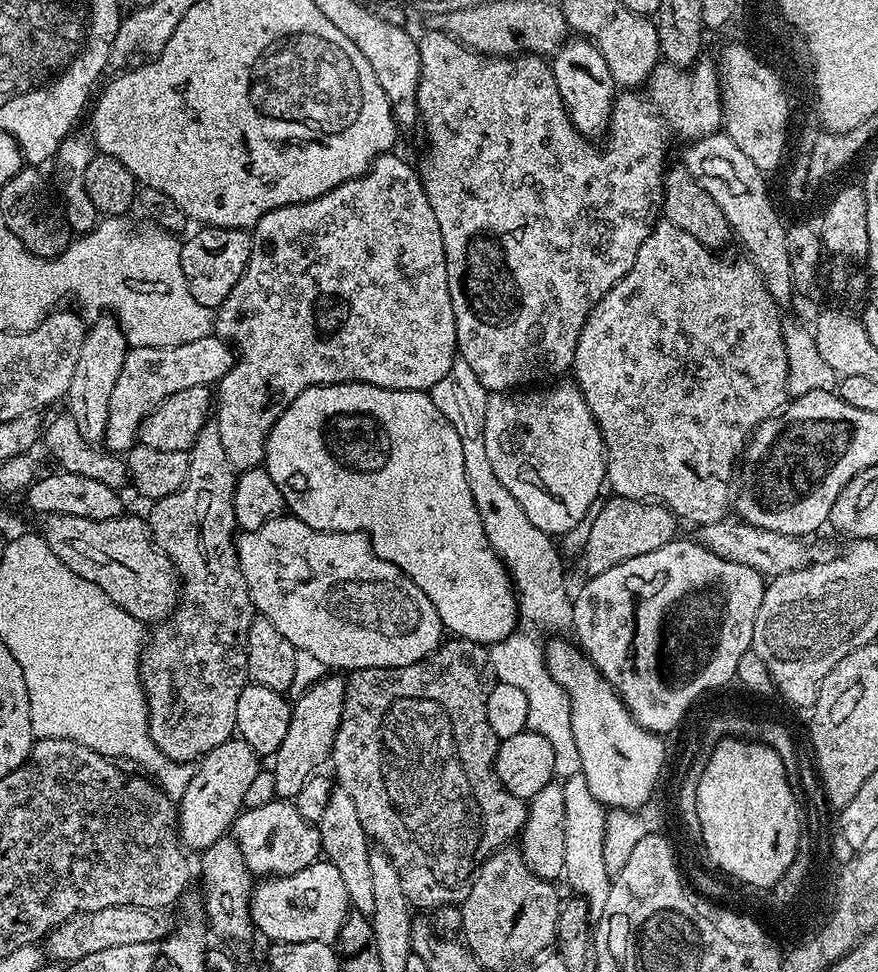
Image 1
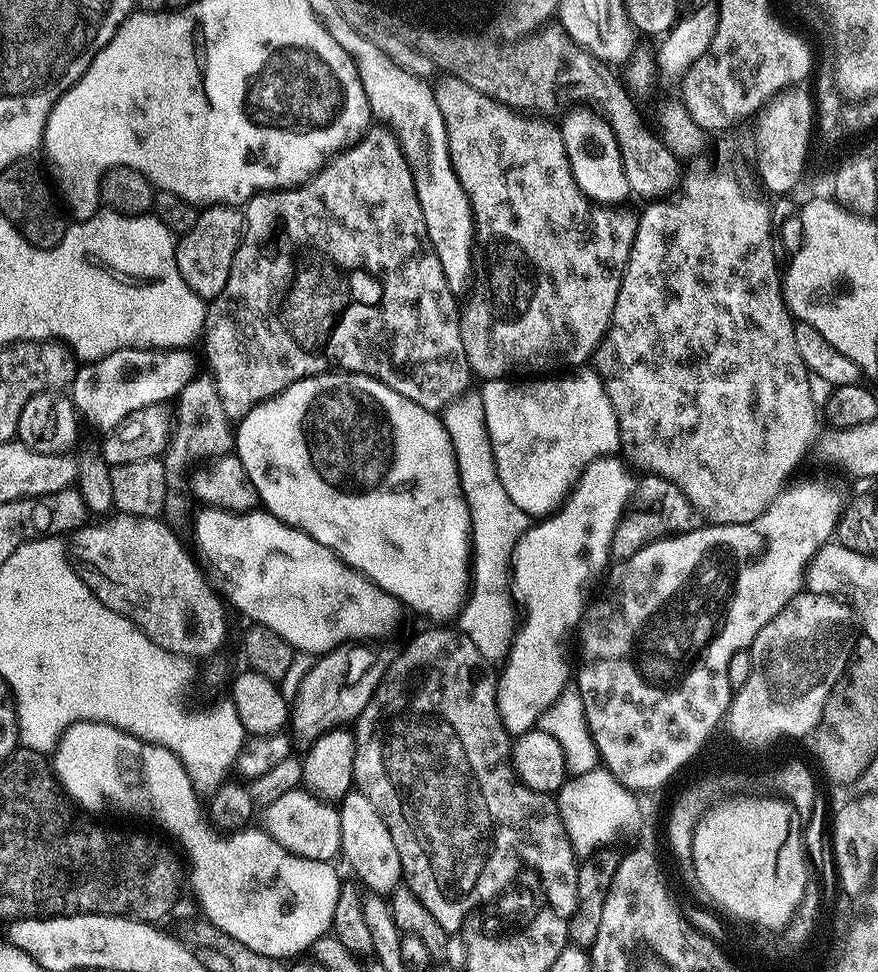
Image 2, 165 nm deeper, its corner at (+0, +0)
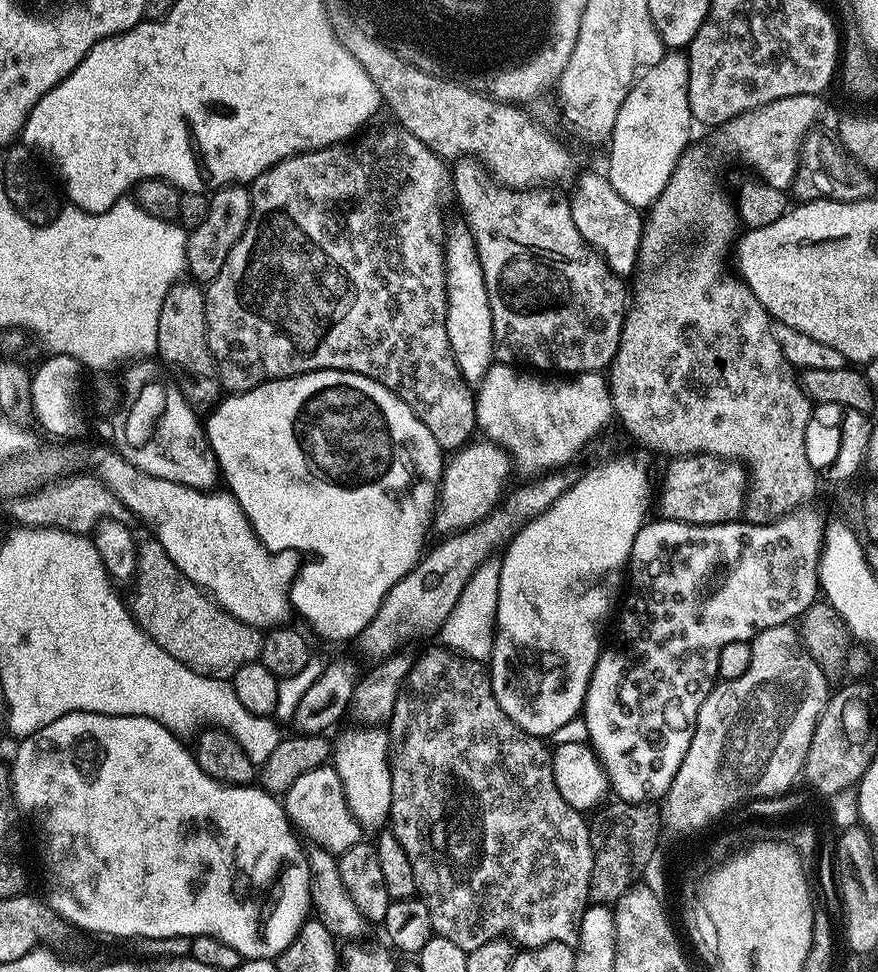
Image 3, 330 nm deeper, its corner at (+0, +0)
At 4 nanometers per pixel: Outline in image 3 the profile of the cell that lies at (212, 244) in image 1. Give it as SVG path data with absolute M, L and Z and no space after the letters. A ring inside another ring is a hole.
M230 184L227 188L217 188L208 196L208 209L206 219L202 226L191 229L187 233L188 245L186 246L186 272L197 285L207 286L226 266L226 258L230 258L230 250L242 238L252 213L252 194L247 187L239 184Z

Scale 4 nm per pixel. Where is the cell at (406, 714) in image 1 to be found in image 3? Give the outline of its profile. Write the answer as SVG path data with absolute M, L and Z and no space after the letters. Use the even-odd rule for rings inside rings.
M447 646L439 647L426 649L420 657L417 655L412 661L412 669L400 683L390 721L388 758L392 787L390 831L396 836L413 866L416 891L419 899L423 900L426 910L430 910L433 933L442 938L450 938L454 946L462 946L462 950L466 953L478 950L482 942L501 939L505 934L524 948L536 948L554 941L575 945L580 919L584 909L590 904L588 887L592 873L592 843L588 833L589 821L581 809L570 806L566 798L558 794L558 786L554 786L549 745L544 745L547 743L541 737L523 732L508 717L506 710L498 706L498 698L494 698L489 669L479 660L471 660L469 656L463 656Z

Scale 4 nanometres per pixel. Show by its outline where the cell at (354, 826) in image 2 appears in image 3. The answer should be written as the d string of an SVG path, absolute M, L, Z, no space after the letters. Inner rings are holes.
M374 726L360 731L364 732L352 733L337 750L335 747L334 767L338 778L342 778L342 790L352 816L365 833L376 834L389 823L392 814L392 787L388 769L390 736L387 731Z

